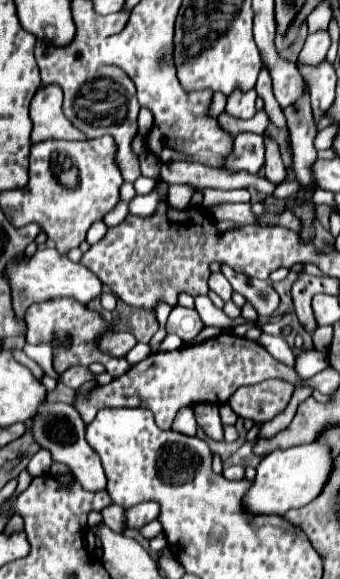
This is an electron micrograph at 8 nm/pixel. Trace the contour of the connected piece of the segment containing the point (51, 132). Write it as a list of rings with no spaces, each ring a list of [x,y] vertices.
[[[47,86],[47,90],[37,90],[29,108],[29,118],[33,122],[31,142],[87,140],[87,136],[81,130],[75,130],[75,126],[63,116],[61,100],[63,92],[59,90],[59,86]]]

